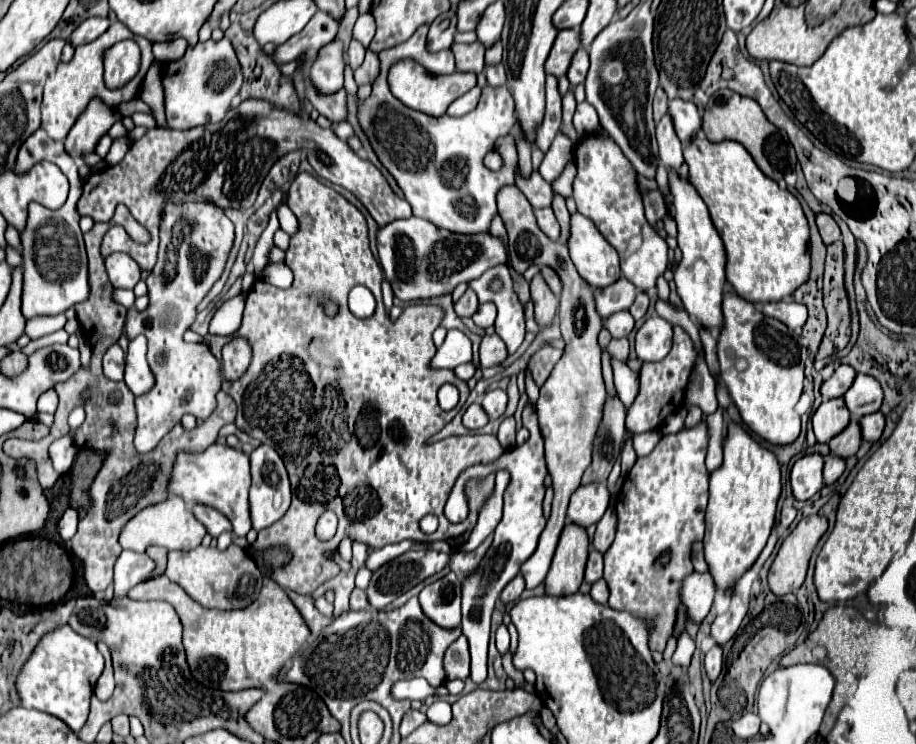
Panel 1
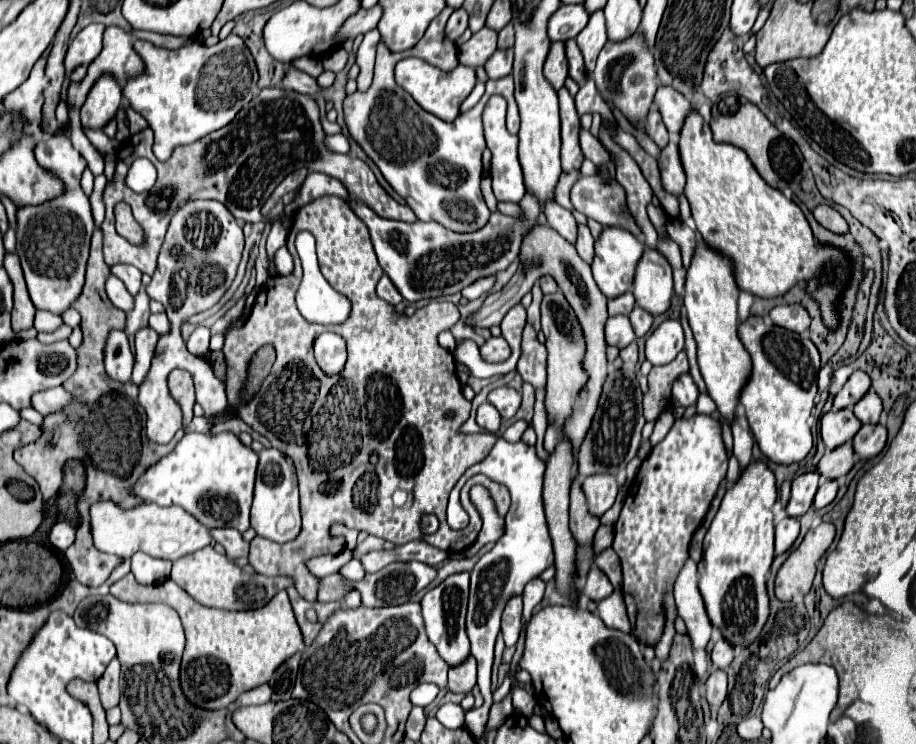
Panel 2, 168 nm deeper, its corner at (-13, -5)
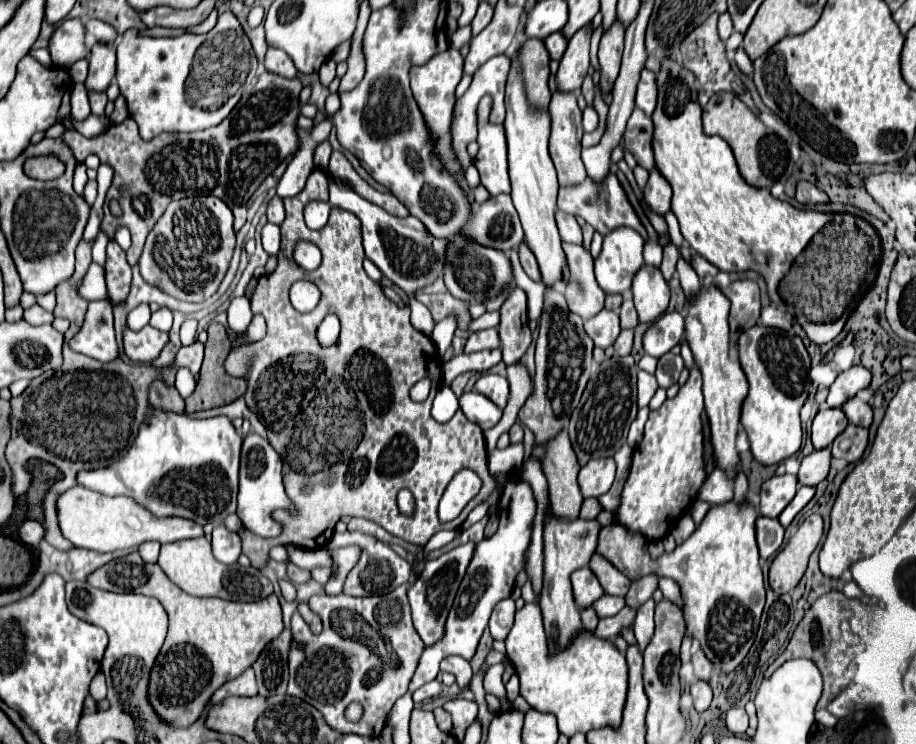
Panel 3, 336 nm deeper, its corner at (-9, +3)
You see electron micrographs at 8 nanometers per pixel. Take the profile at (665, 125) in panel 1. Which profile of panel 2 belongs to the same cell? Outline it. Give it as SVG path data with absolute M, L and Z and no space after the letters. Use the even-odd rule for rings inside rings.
M676 140L668 142L668 146L662 148L662 156L658 160L658 166L660 166L664 188L672 194L682 194L682 190L686 186L686 172L682 166L682 158L680 158L680 150L678 150Z

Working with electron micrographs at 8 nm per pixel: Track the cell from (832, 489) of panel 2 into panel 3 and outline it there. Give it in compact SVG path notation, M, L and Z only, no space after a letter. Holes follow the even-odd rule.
M800 486L798 488L798 492L796 492L796 496L792 498L792 502L782 510L782 514L778 516L778 522L786 528L790 522L792 522L792 518L810 502L810 498L814 496L814 488L806 488L806 486Z

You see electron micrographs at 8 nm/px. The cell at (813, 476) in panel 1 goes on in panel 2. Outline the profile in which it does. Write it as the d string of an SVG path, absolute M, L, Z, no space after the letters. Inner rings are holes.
M806 472L792 482L792 496L786 508L788 516L800 518L812 506L814 496L818 492L818 480L820 480L818 472Z

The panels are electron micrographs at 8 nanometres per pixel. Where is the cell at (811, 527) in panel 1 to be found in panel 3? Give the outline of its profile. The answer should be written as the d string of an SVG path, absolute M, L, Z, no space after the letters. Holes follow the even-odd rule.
M820 514L808 516L790 538L790 542L776 554L768 572L768 584L776 594L784 594L796 588L804 576L810 554L822 538L822 528L824 522Z

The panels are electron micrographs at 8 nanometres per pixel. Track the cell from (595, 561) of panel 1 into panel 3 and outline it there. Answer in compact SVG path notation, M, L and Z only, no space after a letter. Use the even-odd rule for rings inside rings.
M580 568L580 570L572 572L570 582L572 582L572 592L574 592L574 602L578 604L580 610L592 606L604 594L604 590L600 588L600 584L598 584L596 576L590 572L590 568Z

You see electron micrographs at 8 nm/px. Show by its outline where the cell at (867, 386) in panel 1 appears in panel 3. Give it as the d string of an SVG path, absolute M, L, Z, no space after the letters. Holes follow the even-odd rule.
M850 398L850 400L842 406L842 410L846 412L848 422L854 424L854 426L864 426L864 428L868 428L868 426L872 424L872 408L870 408L864 400L860 400L860 398Z

